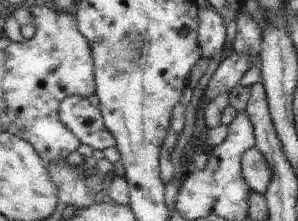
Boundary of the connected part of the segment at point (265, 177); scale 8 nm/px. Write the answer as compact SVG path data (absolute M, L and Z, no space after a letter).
M256 147L246 151L242 157L242 169L244 179L249 183L251 189L265 195L265 191L268 191L270 187L274 171L264 153Z

